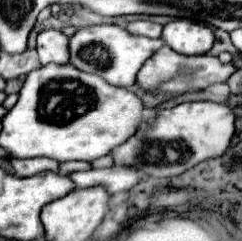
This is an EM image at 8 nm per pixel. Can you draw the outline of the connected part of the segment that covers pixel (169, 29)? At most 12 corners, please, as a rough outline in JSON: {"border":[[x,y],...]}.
{"border":[[174,19],[162,41],[182,55],[204,55],[214,45],[206,23]]}

